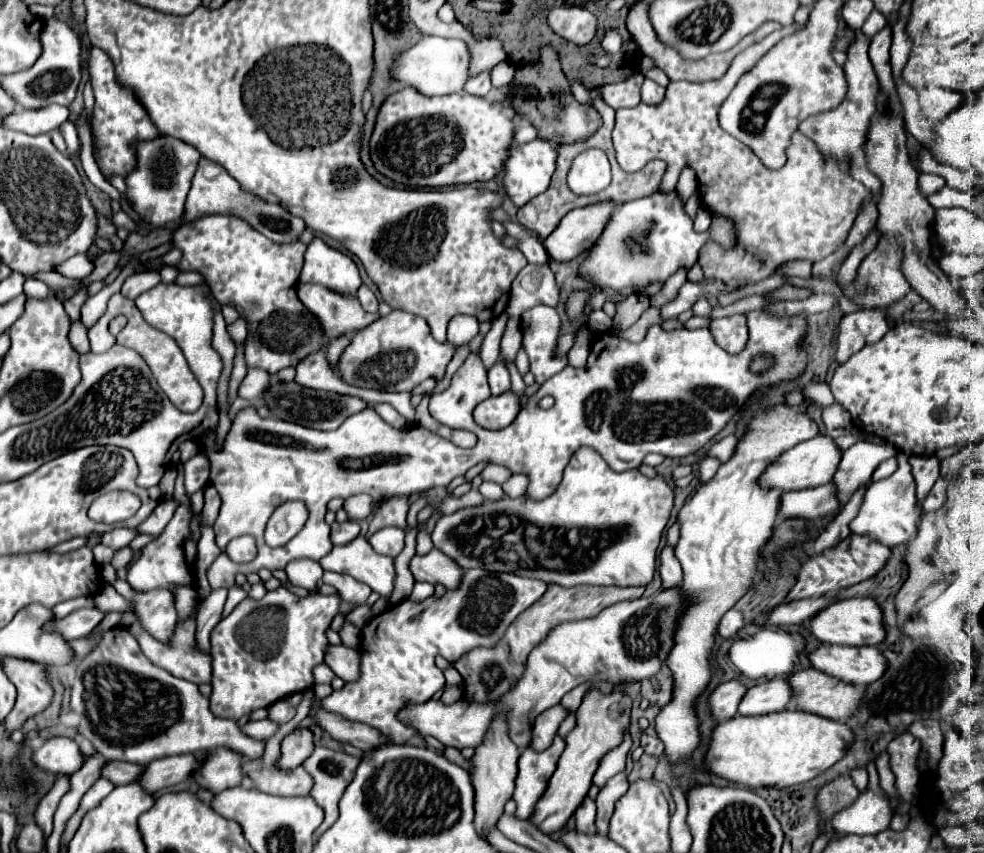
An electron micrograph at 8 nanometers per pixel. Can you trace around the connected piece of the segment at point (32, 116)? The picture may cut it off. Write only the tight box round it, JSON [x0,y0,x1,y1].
[5,106,69,134]

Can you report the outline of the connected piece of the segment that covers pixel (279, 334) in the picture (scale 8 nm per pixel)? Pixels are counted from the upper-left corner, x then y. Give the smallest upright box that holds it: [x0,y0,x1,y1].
[173,214,325,374]

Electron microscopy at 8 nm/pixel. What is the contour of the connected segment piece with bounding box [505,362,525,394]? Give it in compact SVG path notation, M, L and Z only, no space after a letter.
M507 362L505 366L507 366L507 368L509 368L509 372L511 372L511 388L513 388L517 394L521 394L521 392L525 390L525 382L521 380L521 374L519 374L519 370L517 370L515 362Z

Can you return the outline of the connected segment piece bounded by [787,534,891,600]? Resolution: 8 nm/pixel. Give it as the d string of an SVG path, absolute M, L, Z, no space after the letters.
M851 534L843 542L839 542L835 548L825 550L821 556L813 556L809 562L803 564L797 584L789 592L787 600L801 600L801 598L811 598L811 596L823 596L827 592L835 592L839 588L847 588L851 584L863 582L871 576L875 576L891 556L891 550L871 538Z

